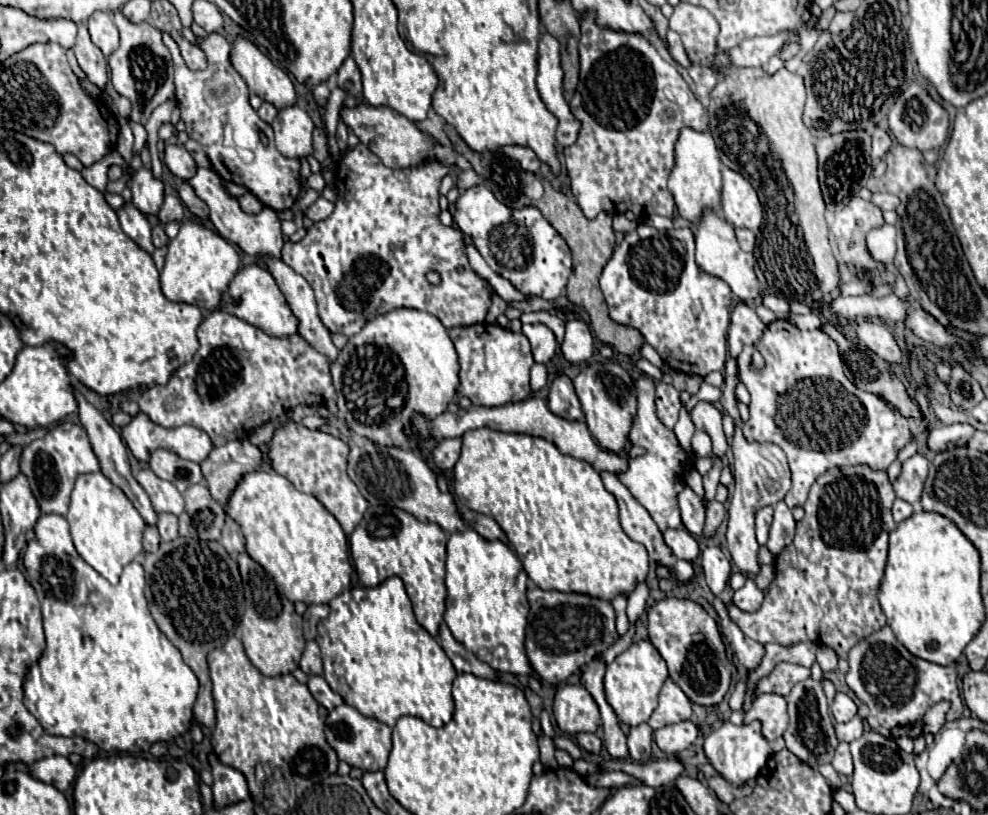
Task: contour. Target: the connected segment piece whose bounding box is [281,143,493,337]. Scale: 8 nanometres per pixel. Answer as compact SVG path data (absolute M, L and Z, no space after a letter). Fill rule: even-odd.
M363 143L355 145L355 147L347 147L337 163L337 169L335 169L335 189L337 189L337 201L335 201L335 211L323 219L323 221L317 221L313 223L309 229L307 229L307 235L299 241L299 243L291 243L287 241L281 249L281 259L295 271L299 273L301 277L305 277L305 281L311 285L311 289L315 291L315 301L317 301L317 307L319 307L319 317L321 321L325 323L325 327L331 331L331 333L341 333L341 335L355 335L365 323L367 323L367 315L365 315L365 307L375 307L375 315L385 315L393 309L399 309L399 307L411 307L411 309L419 309L419 311L427 311L431 315L435 315L447 329L451 327L459 327L459 325L475 325L475 323L483 323L485 321L485 313L491 305L491 295L493 295L493 287L487 279L479 277L471 265L469 265L469 259L465 255L465 237L463 233L457 229L457 227L445 227L441 221L439 221L439 185L441 185L441 179L449 173L449 167L445 167L445 163L437 163L437 161L423 161L421 165L417 167L407 167L407 169L389 169L381 163L381 159L371 153ZM429 271L435 271L439 273L441 281L439 285L431 285L427 281L427 273Z

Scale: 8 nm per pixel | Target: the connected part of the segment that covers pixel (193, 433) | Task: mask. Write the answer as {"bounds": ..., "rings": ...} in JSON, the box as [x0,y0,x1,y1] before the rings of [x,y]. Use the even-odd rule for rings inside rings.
{"bounds":[121,413,213,463],"rings":[[[137,413],[137,415],[131,419],[131,423],[127,423],[127,425],[123,427],[121,437],[123,437],[123,441],[127,443],[127,447],[129,447],[129,451],[133,453],[133,457],[135,457],[137,461],[141,461],[141,463],[149,461],[149,455],[151,455],[153,451],[157,451],[157,449],[167,449],[167,451],[177,453],[181,459],[189,459],[189,461],[201,463],[201,461],[209,455],[209,451],[213,449],[211,439],[207,437],[205,431],[195,429],[195,427],[189,427],[189,425],[185,425],[185,427],[175,427],[175,429],[165,429],[165,427],[153,423],[145,413]]]}

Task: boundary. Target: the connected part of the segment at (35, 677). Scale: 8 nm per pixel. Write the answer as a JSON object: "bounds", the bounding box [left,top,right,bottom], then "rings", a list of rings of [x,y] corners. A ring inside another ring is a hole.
{"bounds":[23,515,199,755],"rings":[[[41,515],[37,525],[35,525],[35,539],[27,545],[25,557],[23,557],[25,569],[29,573],[29,583],[33,585],[33,589],[37,591],[37,597],[41,601],[41,611],[43,611],[43,627],[45,627],[45,637],[47,637],[47,647],[41,653],[41,657],[37,659],[37,664],[29,667],[25,682],[23,683],[23,693],[25,693],[25,707],[39,719],[39,723],[43,725],[43,729],[49,735],[63,735],[63,737],[83,737],[91,743],[95,743],[99,749],[107,751],[107,753],[115,753],[115,751],[123,751],[123,753],[131,753],[131,755],[143,755],[149,751],[149,747],[155,741],[169,741],[181,733],[185,733],[191,723],[193,723],[193,703],[197,697],[197,689],[199,689],[199,681],[195,677],[195,673],[191,671],[191,667],[181,659],[179,649],[159,631],[159,627],[155,625],[149,609],[147,609],[147,601],[143,595],[143,587],[145,587],[145,577],[143,577],[143,567],[133,561],[125,567],[121,579],[117,585],[111,585],[107,579],[103,579],[91,565],[87,565],[79,553],[73,547],[71,535],[69,535],[69,525],[65,521],[65,517],[61,515]]]}

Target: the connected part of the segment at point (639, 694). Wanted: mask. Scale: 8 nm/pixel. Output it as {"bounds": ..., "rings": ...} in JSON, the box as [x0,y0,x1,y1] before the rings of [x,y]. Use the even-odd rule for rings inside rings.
{"bounds":[605,641,667,727],"rings":[[[635,641],[627,651],[617,655],[615,661],[607,665],[605,693],[619,721],[629,727],[645,723],[653,713],[653,709],[657,707],[657,697],[665,679],[667,679],[665,659],[659,655],[659,651],[653,647],[651,641]]]}

